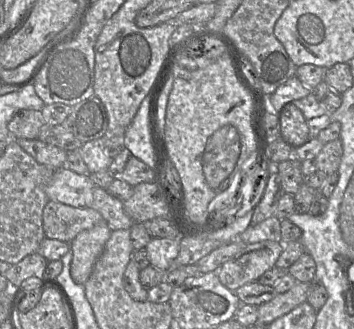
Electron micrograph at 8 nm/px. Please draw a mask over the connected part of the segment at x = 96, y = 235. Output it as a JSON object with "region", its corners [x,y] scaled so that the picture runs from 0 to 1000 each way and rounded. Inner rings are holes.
{"region":[[[288,672],[263,693],[226,705],[198,736],[206,766],[198,833],[209,857],[234,866],[246,857],[314,708],[302,675]]]}

